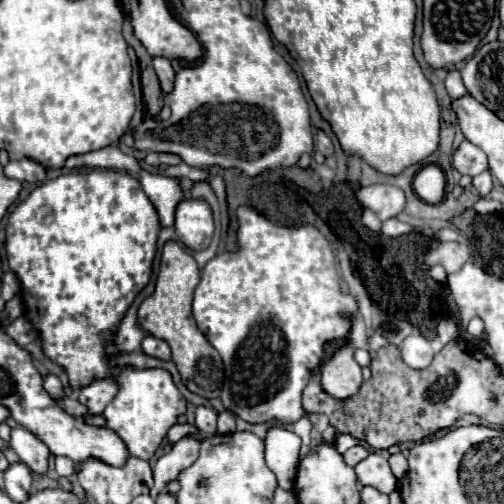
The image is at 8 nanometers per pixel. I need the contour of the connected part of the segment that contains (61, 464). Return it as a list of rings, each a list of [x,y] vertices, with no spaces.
[[[58,456],[58,458],[56,458],[56,472],[58,472],[60,476],[70,476],[70,474],[74,474],[74,462],[68,460],[66,456]]]

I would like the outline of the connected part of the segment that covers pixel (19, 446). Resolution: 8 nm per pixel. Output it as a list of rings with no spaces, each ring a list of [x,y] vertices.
[[[18,426],[12,430],[12,440],[10,440],[12,450],[18,454],[18,458],[34,472],[34,474],[46,474],[48,472],[48,458],[50,452],[46,444],[42,444],[32,432],[26,428]]]

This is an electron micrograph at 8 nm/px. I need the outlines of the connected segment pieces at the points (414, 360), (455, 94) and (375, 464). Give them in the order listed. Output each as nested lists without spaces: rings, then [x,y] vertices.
[[[420,334],[418,336],[408,336],[402,342],[402,360],[410,368],[416,368],[416,370],[428,368],[432,358],[434,358],[434,352],[430,348],[430,342],[424,336],[420,336]]]
[[[450,70],[448,76],[446,76],[446,90],[452,98],[460,98],[466,94],[466,88],[464,88],[464,82],[460,80],[460,72],[458,70]]]
[[[370,454],[366,460],[356,464],[356,476],[364,486],[372,486],[384,494],[392,494],[396,490],[396,476],[392,474],[388,460],[382,458],[380,454]]]

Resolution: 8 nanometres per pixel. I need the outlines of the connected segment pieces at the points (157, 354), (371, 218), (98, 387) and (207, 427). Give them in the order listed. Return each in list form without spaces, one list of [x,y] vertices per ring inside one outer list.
[[[146,336],[142,340],[142,350],[144,354],[152,356],[152,358],[158,358],[158,360],[170,360],[170,346],[160,340],[160,338],[154,338],[154,336]]]
[[[364,208],[364,212],[362,212],[362,224],[368,226],[372,232],[380,232],[380,226],[382,226],[382,222],[378,220],[378,216],[370,208]]]
[[[112,376],[104,380],[92,380],[92,384],[80,388],[78,400],[88,408],[88,414],[102,414],[104,408],[114,400],[118,390],[120,390],[120,384]]]
[[[206,406],[196,408],[196,426],[204,436],[216,434],[216,418],[218,414],[212,408],[206,408]]]

